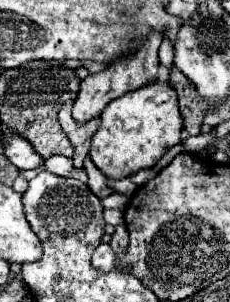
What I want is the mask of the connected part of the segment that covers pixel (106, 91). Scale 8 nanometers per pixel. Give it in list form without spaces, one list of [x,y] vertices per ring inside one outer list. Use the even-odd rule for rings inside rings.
[[[150,33],[146,43],[128,59],[120,59],[112,65],[108,65],[108,69],[104,69],[99,73],[94,73],[94,75],[88,75],[82,83],[80,83],[80,91],[78,91],[78,97],[72,105],[72,117],[78,125],[84,125],[86,121],[94,119],[94,117],[100,117],[100,113],[104,111],[104,107],[118,99],[120,95],[124,93],[130,93],[130,91],[136,91],[144,85],[150,85],[158,79],[158,47],[162,43],[162,35],[160,33]]]

